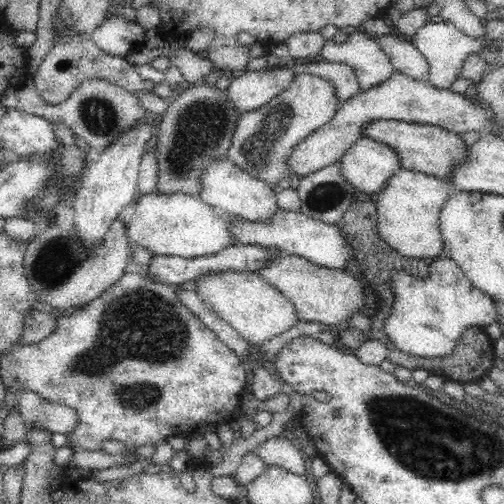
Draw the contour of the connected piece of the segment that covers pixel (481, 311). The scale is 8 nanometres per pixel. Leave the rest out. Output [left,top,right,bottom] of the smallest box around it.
[386,258,500,358]

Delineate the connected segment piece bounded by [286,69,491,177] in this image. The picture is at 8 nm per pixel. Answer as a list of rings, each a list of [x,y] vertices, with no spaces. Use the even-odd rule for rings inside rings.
[[[395,69],[392,76],[379,86],[362,91],[341,105],[342,108],[328,124],[318,128],[316,132],[312,132],[308,138],[304,138],[304,142],[300,142],[294,148],[286,165],[292,169],[292,173],[305,177],[326,168],[326,166],[340,163],[344,154],[358,140],[366,137],[364,136],[364,128],[376,120],[429,124],[444,127],[459,135],[464,132],[472,132],[472,130],[486,135],[490,129],[490,111],[486,107],[474,103],[467,94],[458,94],[450,89],[437,88],[429,84],[427,79],[415,80],[398,69]]]

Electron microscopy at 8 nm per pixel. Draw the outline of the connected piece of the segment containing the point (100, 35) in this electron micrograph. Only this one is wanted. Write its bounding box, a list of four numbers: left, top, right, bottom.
[91,14,146,58]

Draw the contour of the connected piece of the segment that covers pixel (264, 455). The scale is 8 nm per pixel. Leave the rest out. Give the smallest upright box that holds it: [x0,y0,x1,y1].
[254,437,310,475]

